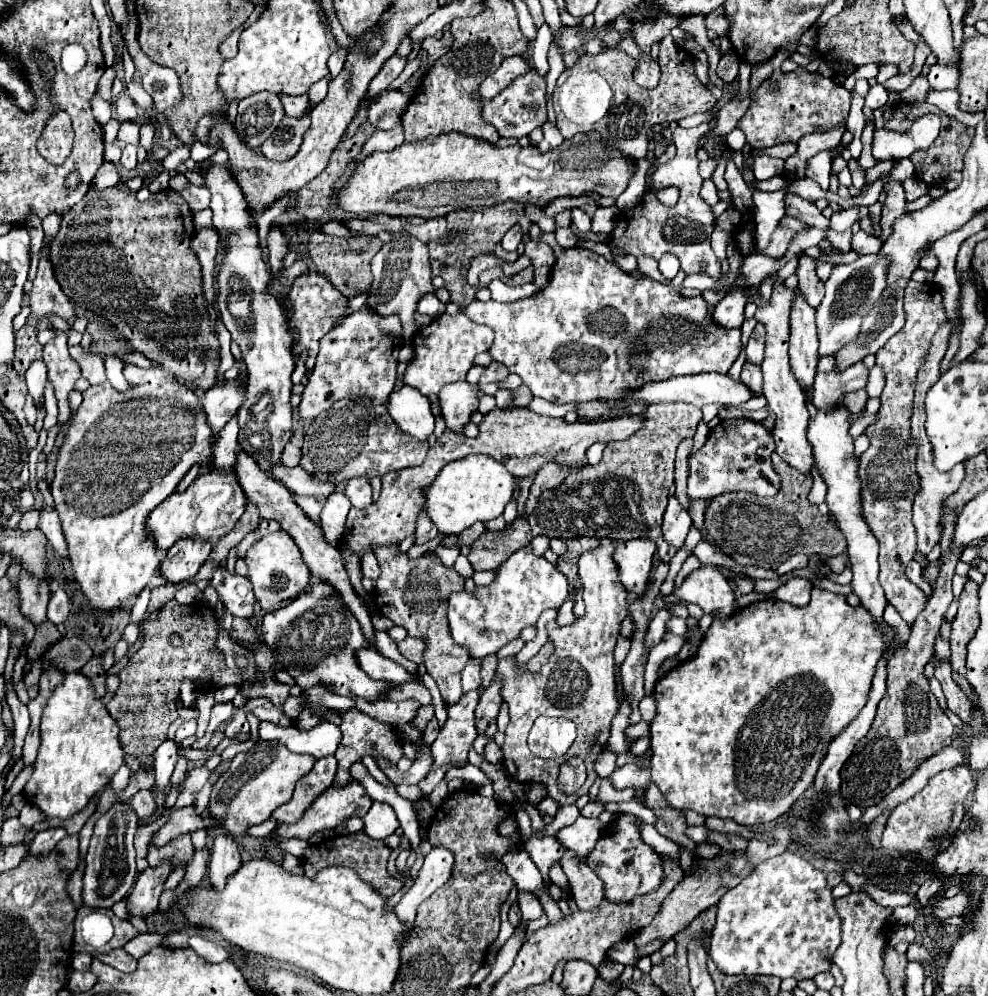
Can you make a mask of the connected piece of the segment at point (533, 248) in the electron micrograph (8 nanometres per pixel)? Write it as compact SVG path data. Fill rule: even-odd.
M527 242L525 254L531 258L533 266L553 266L555 264L555 254L553 248L545 242Z

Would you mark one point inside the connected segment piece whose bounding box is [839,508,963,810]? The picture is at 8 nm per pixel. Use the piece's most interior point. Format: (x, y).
(909, 728)

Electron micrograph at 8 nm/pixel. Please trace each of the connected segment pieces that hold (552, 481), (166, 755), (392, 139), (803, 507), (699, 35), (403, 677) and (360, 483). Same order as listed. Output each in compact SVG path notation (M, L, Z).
M549 462L549 464L543 464L541 466L541 470L537 472L537 476L535 476L535 486L531 486L531 498L527 500L527 514L523 514L523 518L527 518L529 516L529 512L535 508L535 504L537 504L537 498L545 492L545 490L549 490L549 488L555 488L559 482L563 482L563 478L567 478L569 476L569 466L565 468L565 464L553 464L553 462Z
M165 740L157 752L155 752L155 784L157 784L157 812L163 810L163 802L165 802L165 786L169 784L169 774L173 774L173 768L177 764L177 744L173 740Z
M399 120L395 127L390 130L376 130L371 138L365 142L365 146L363 146L361 156L359 156L357 162L361 162L363 158L371 156L377 150L389 150L389 148L395 148L395 146L401 146L404 141L404 130L401 120Z
M773 454L771 460L773 460L775 472L781 476L781 488L779 488L777 496L759 498L759 496L753 496L751 492L725 492L725 494L711 498L707 504L707 510L705 510L707 536L703 536L703 540L709 544L717 544L737 564L761 566L761 568L769 568L769 570L777 570L785 560L789 560L793 554L801 554L801 552L807 556L819 554L819 556L829 556L829 558L845 552L847 542L843 542L843 534L839 534L839 528L829 518L821 516L817 506L807 500L813 478L797 474L797 470L787 466L787 462L783 462L783 458L779 458L777 454Z
M697 14L697 16L689 16L685 18L683 22L680 22L678 25L679 28L691 32L697 40L697 44L701 44L705 48L705 52L709 54L709 76L715 84L721 84L721 80L715 76L715 68L717 68L717 62L721 58L719 50L715 48L715 44L707 38L707 28L705 28L705 20L703 20L703 14Z
M375 648L359 650L359 666L363 666L363 670L375 680L389 680L395 684L403 684L417 678L415 674L409 674L401 664L383 658Z
M365 476L351 478L345 486L345 494L355 508L367 508L371 504L371 482Z

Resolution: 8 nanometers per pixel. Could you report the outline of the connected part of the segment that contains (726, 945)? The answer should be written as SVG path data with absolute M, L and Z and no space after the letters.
M785 852L781 856L775 856L763 864L759 864L747 878L743 878L741 884L737 884L735 888L727 890L719 904L717 904L717 922L713 926L713 936L711 936L711 948L709 954L713 958L713 962L717 964L717 968L723 974L745 974L745 976L755 976L755 974L769 974L769 976L777 976L777 978L797 978L797 980L805 980L805 978L815 978L819 972L827 972L831 968L831 958L837 950L841 942L841 918L835 910L835 898L831 896L831 890L827 888L827 878L821 870L813 868L811 862L807 862L805 858L801 858L799 854L793 852Z

